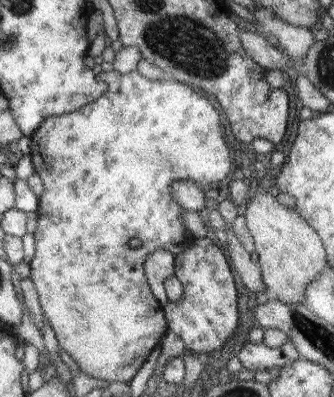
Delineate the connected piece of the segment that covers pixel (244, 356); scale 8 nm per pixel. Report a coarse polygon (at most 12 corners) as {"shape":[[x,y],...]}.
{"shape":[[246,341],[236,357],[256,373],[294,361],[290,341],[277,348]]}

